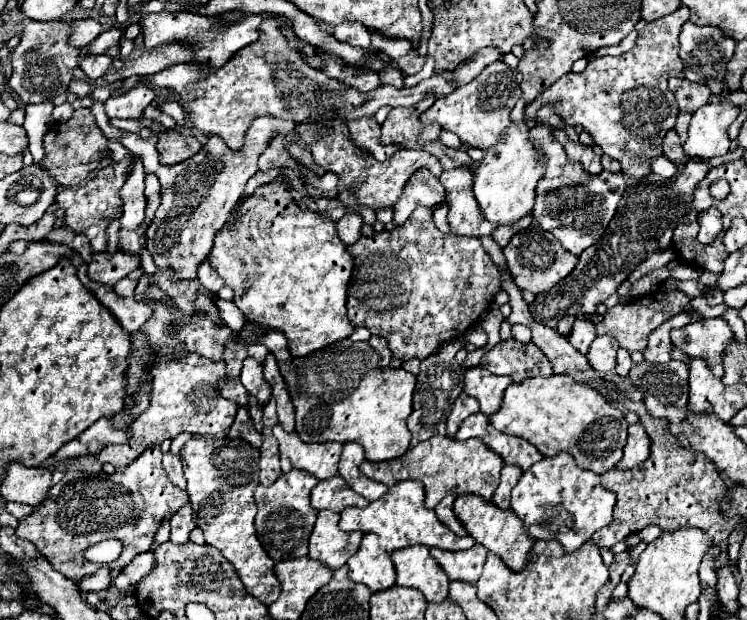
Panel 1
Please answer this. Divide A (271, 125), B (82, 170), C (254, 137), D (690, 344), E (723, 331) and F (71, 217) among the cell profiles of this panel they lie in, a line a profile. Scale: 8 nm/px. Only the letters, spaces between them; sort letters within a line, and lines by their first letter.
A C
B
D E
F

